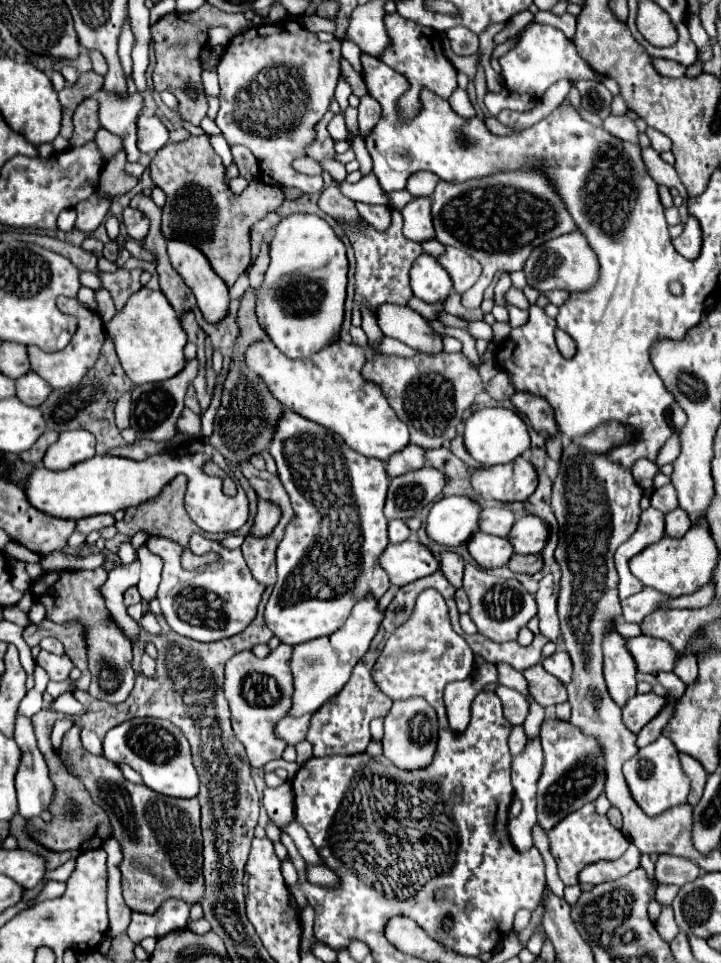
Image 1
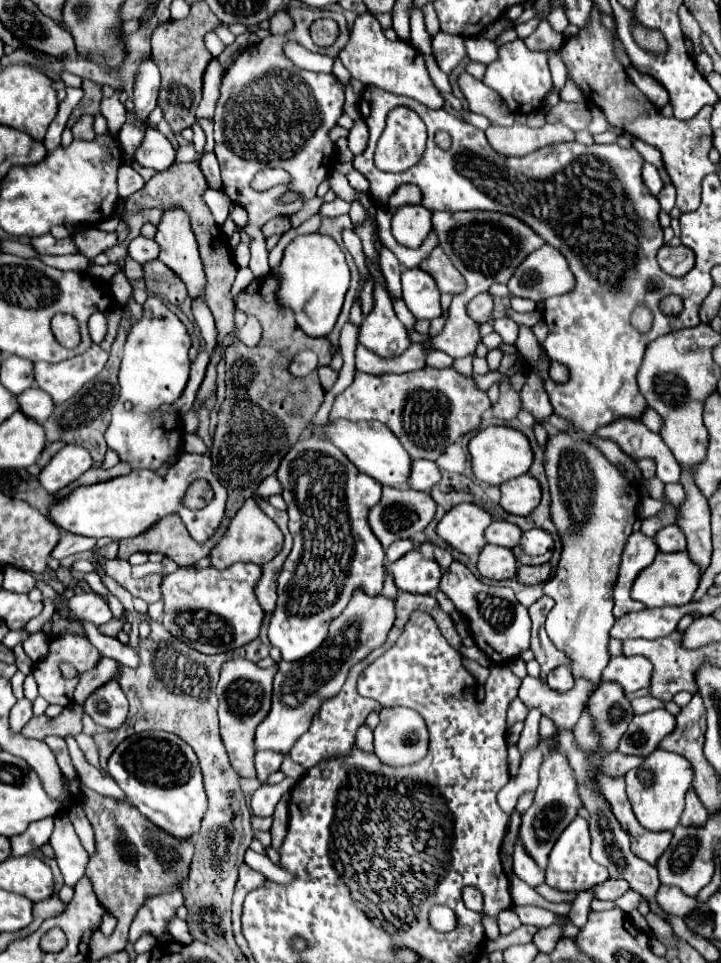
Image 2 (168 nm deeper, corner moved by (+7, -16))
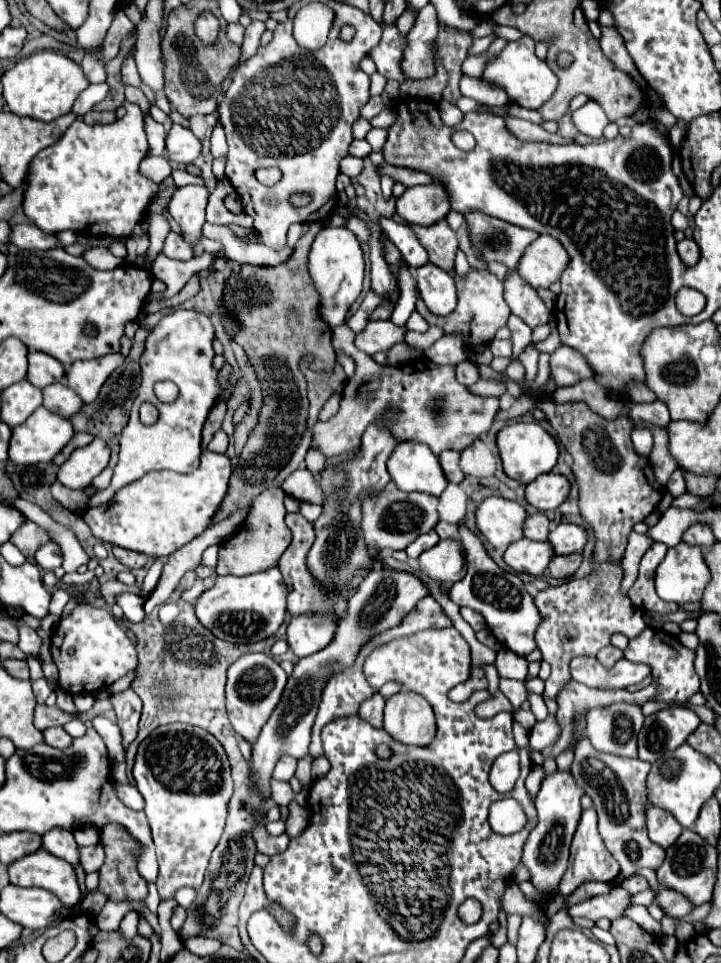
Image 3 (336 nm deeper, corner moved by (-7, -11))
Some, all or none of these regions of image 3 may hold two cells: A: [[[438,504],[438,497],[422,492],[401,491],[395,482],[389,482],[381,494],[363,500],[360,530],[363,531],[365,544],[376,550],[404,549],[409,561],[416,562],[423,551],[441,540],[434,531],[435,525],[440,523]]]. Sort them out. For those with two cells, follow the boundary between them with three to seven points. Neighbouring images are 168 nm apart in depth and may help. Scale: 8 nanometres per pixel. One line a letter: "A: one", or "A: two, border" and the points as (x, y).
A: two, border (433, 529), (431, 528), (427, 532), (419, 534), (405, 549)

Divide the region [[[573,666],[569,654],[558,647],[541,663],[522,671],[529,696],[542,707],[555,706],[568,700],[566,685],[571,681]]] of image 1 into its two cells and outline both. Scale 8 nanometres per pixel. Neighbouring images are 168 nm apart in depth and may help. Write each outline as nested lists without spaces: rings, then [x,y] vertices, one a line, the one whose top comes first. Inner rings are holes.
[[[558,647],[552,656],[543,658],[541,664],[548,674],[552,674],[562,684],[568,685],[569,681],[571,681],[573,666],[571,660],[569,660],[569,654],[566,653],[565,649]]]
[[[541,663],[522,671],[529,696],[542,707],[555,706],[568,700],[566,685],[548,674]]]

